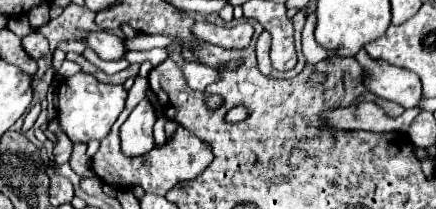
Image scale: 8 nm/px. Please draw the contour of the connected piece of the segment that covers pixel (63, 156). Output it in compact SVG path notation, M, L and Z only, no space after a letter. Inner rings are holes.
M56 131L54 135L56 135L56 141L54 141L54 163L58 167L62 163L68 163L74 143L68 139L68 135L64 131Z

